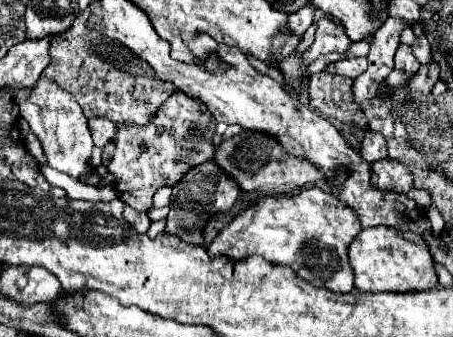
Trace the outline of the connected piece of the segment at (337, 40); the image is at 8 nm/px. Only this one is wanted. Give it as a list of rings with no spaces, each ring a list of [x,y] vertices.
[[[322,18],[316,26],[316,40],[302,54],[302,60],[306,64],[312,64],[320,54],[330,54],[330,52],[346,52],[350,48],[350,40],[346,40],[346,34],[342,32],[342,24],[330,18]]]

